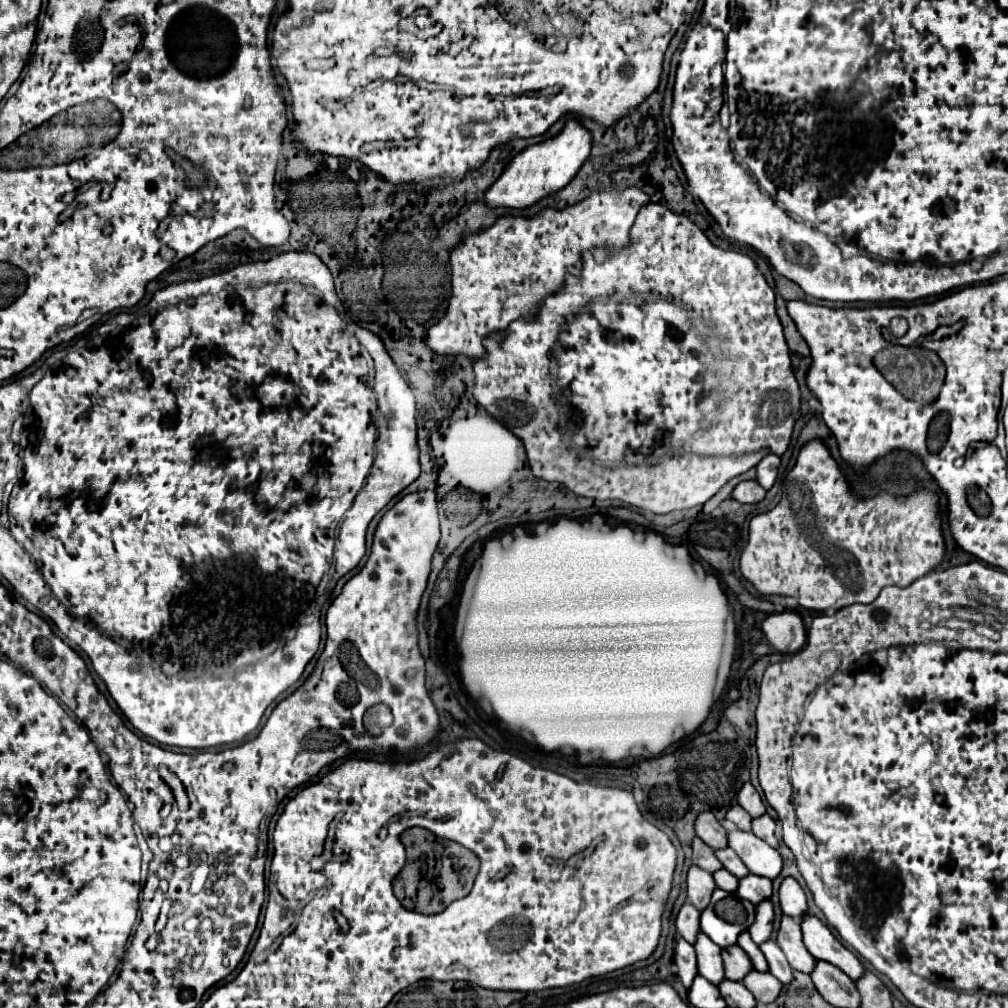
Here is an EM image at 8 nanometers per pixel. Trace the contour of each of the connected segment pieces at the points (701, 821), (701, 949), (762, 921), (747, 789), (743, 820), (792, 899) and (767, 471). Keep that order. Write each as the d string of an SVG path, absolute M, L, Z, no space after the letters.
M701 812L697 818L697 836L711 846L713 850L727 848L727 830L717 822L717 818L711 812Z
M701 932L701 936L697 938L697 944L695 944L695 952L697 952L699 974L701 974L703 978L707 978L711 984L719 986L719 984L725 980L721 948L717 948L717 944L713 944L713 942L709 940L709 936L705 936L705 934Z
M769 900L761 902L757 906L757 916L753 922L753 928L749 928L749 934L753 938L753 942L763 944L771 938L773 934L773 920L775 920L775 912L773 912L773 904Z
M745 784L739 792L739 804L753 816L753 818L759 818L763 816L767 810L765 810L765 804L759 796L759 792L751 786L751 784Z
M733 806L733 808L729 808L729 812L727 812L727 820L731 820L733 824L737 824L739 830L749 832L749 830L751 830L751 820L753 820L753 818L751 818L741 806Z
M785 878L781 888L779 888L779 900L781 900L781 908L787 916L791 918L803 918L807 912L807 896L803 892L803 888L797 884L797 880L793 878Z
M767 454L759 464L757 464L757 482L769 490L777 478L777 470L779 470L781 458L775 454Z

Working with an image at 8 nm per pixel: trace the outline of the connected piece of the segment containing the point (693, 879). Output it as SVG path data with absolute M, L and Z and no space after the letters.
M691 866L689 868L689 874L687 874L687 900L699 908L699 910L705 910L711 902L711 894L715 890L715 880L709 872L697 868L697 866Z

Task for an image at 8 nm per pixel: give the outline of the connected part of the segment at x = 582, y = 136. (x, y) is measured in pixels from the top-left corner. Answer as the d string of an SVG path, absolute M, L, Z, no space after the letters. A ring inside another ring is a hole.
M569 120L565 128L551 140L525 148L509 162L501 178L485 192L487 208L529 208L539 200L563 190L579 172L591 152L591 134L579 122Z

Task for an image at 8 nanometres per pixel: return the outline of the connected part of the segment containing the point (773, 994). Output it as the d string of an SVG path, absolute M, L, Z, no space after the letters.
M757 970L749 972L749 976L745 976L743 984L753 992L757 1002L763 1002L763 1004L771 1004L773 1000L777 1000L777 996L783 990L783 984L773 974L763 974Z

